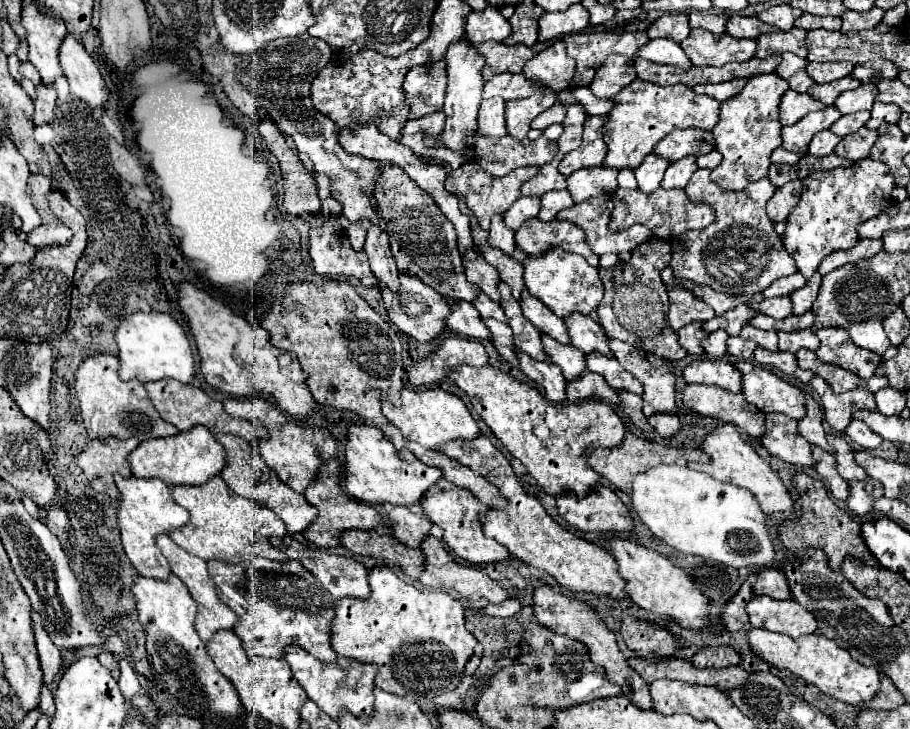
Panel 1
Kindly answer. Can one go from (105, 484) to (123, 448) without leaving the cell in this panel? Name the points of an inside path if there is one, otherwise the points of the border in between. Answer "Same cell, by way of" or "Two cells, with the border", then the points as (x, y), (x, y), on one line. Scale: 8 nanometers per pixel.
Same cell, by way of (107, 480)

